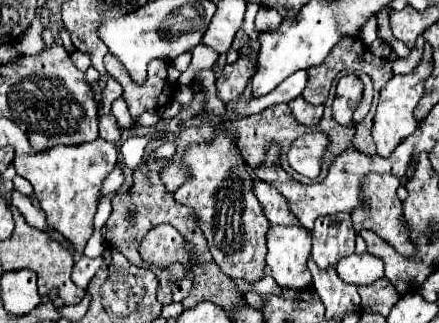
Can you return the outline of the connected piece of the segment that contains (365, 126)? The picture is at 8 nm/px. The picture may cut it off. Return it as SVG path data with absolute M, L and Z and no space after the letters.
M372 105L370 115L366 115L366 119L356 125L356 135L352 139L352 147L356 147L364 155L376 155L376 145L374 145L372 135L370 135L372 119L374 119L374 105Z

